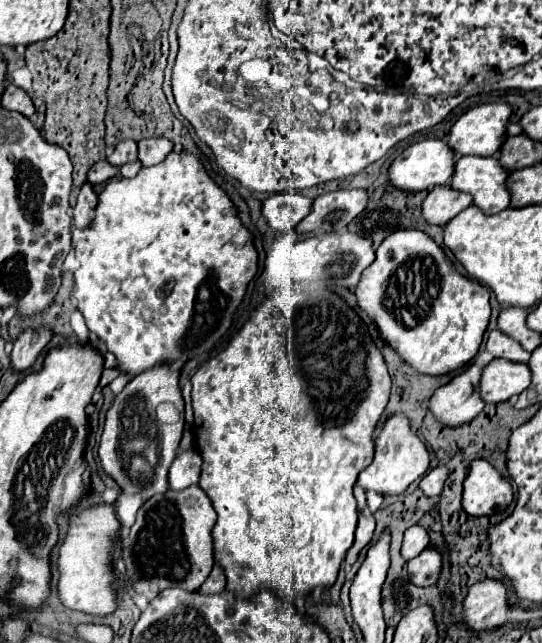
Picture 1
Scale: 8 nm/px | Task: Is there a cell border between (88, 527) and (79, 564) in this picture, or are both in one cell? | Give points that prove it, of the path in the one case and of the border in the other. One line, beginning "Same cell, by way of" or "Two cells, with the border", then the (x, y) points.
Same cell, by way of (84, 546)

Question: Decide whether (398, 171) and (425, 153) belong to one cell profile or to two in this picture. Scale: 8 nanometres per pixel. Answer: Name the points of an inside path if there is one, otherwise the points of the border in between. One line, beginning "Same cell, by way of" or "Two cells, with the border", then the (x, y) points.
Same cell, by way of (429, 156)

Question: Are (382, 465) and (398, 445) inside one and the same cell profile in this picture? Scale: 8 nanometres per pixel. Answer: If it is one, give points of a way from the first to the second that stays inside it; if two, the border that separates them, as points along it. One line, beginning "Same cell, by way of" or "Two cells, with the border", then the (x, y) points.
Same cell, by way of (391, 454)

